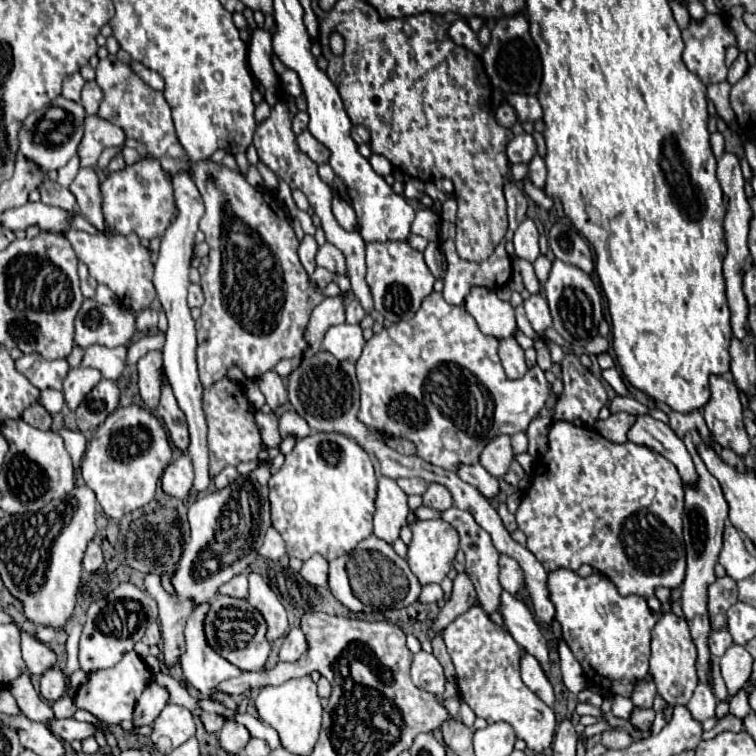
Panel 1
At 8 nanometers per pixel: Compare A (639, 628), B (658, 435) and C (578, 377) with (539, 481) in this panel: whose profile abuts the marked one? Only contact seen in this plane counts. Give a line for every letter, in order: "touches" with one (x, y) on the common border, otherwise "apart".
A: touches (617, 588)
B: touches (661, 455)
C: touches (575, 424)

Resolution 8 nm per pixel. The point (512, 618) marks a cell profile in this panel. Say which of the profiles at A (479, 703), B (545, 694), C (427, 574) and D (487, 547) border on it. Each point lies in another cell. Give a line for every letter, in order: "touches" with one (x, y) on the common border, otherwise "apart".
A: touches (514, 639)
B: touches (535, 659)
C: apart
D: touches (499, 600)

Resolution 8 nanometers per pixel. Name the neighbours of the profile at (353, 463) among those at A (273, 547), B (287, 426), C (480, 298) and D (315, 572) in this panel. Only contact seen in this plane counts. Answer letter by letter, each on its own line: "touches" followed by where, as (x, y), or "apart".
A: touches (281, 537)
B: touches (305, 436)
C: apart
D: touches (318, 554)

